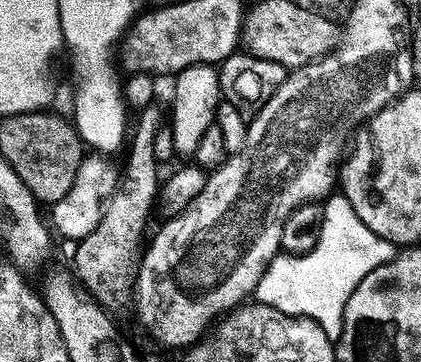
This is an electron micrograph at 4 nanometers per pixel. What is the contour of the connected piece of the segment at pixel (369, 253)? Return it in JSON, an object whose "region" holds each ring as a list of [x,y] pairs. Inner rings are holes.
{"region":[[[342,193],[326,196],[322,208],[323,224],[315,244],[302,253],[276,253],[272,256],[263,275],[257,281],[253,295],[258,302],[269,305],[281,313],[294,315],[298,319],[310,319],[322,331],[324,337],[338,341],[343,328],[345,305],[353,289],[357,289],[357,285],[361,285],[361,281],[365,281],[365,277],[369,277],[373,269],[385,265],[393,258],[397,253],[397,247],[396,244],[377,237],[377,233],[373,233],[373,229],[369,229],[369,225],[365,225],[365,221],[361,221],[357,213],[353,213],[353,205],[349,205]]]}

